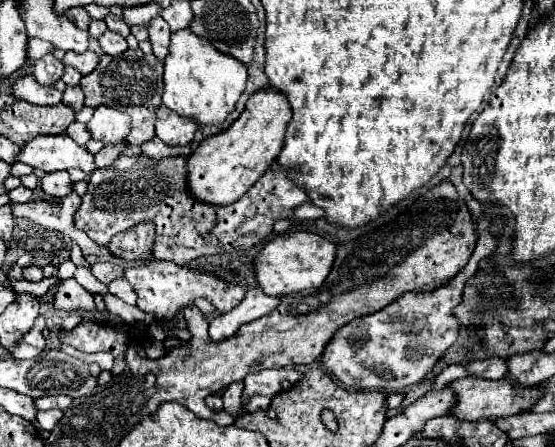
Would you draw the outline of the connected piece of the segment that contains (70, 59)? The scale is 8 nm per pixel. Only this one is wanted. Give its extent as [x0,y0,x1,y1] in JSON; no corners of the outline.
[62,50,100,76]

